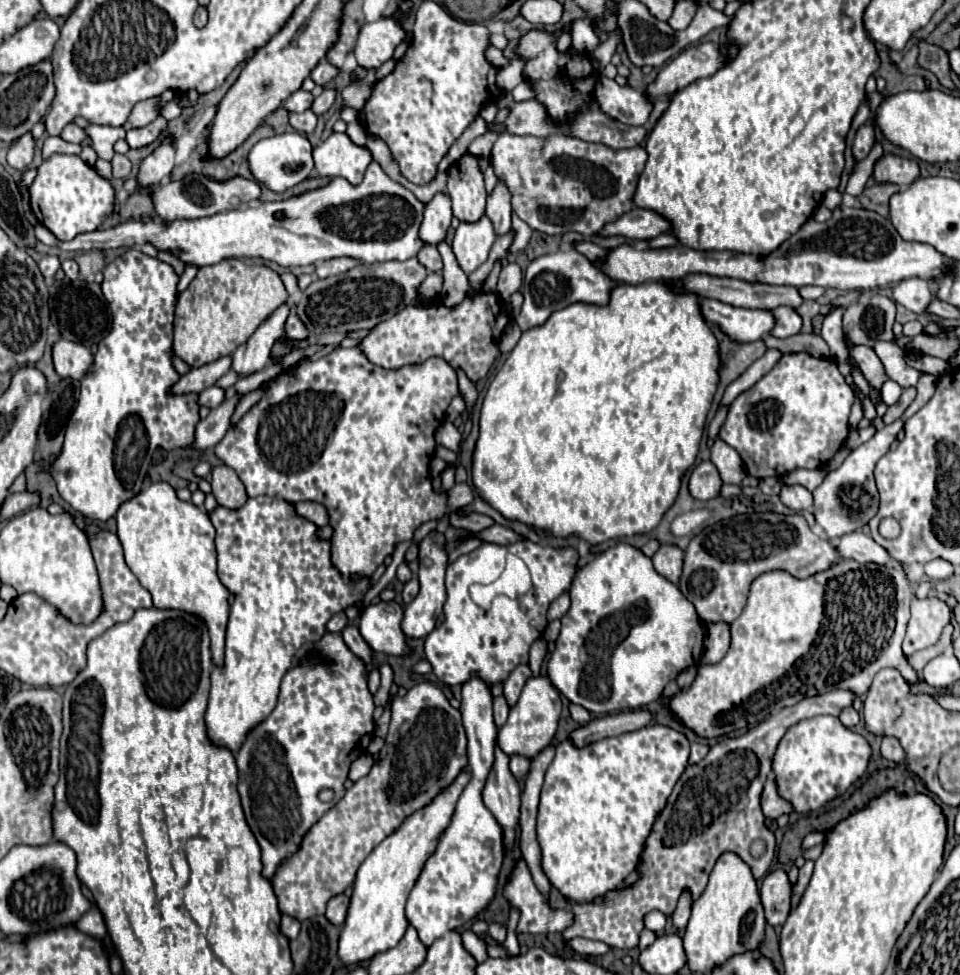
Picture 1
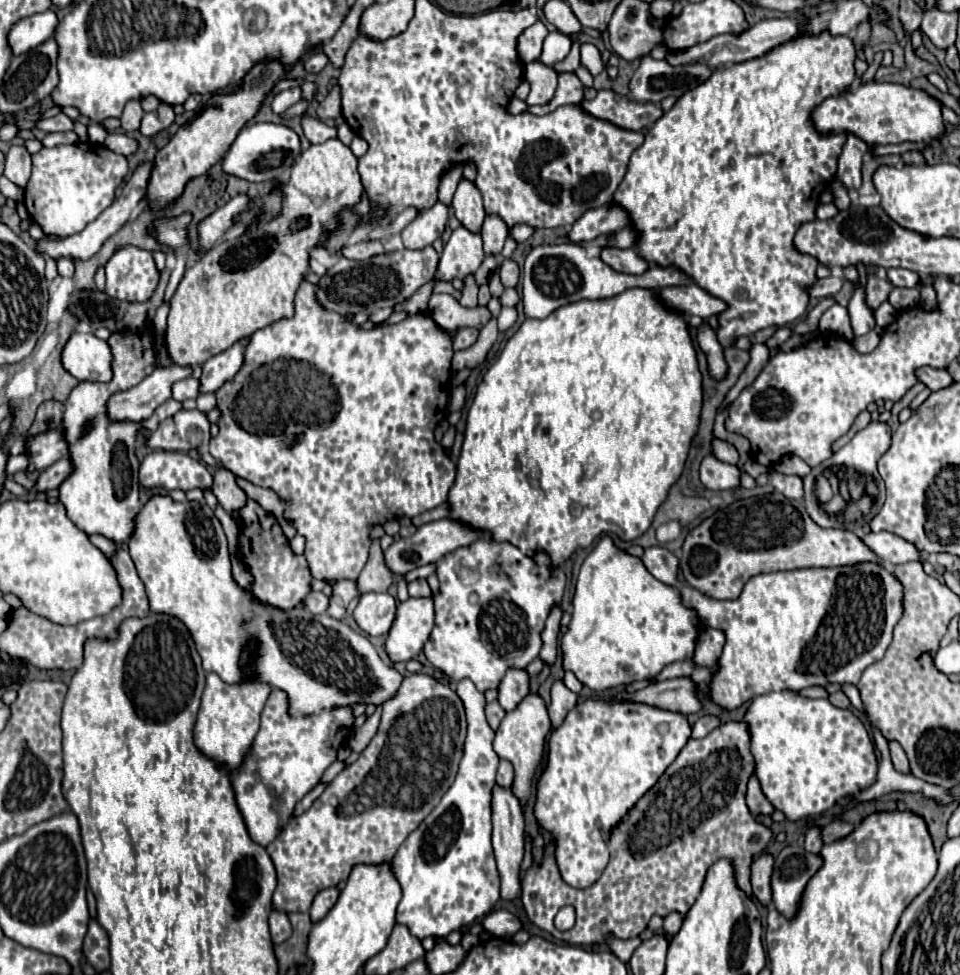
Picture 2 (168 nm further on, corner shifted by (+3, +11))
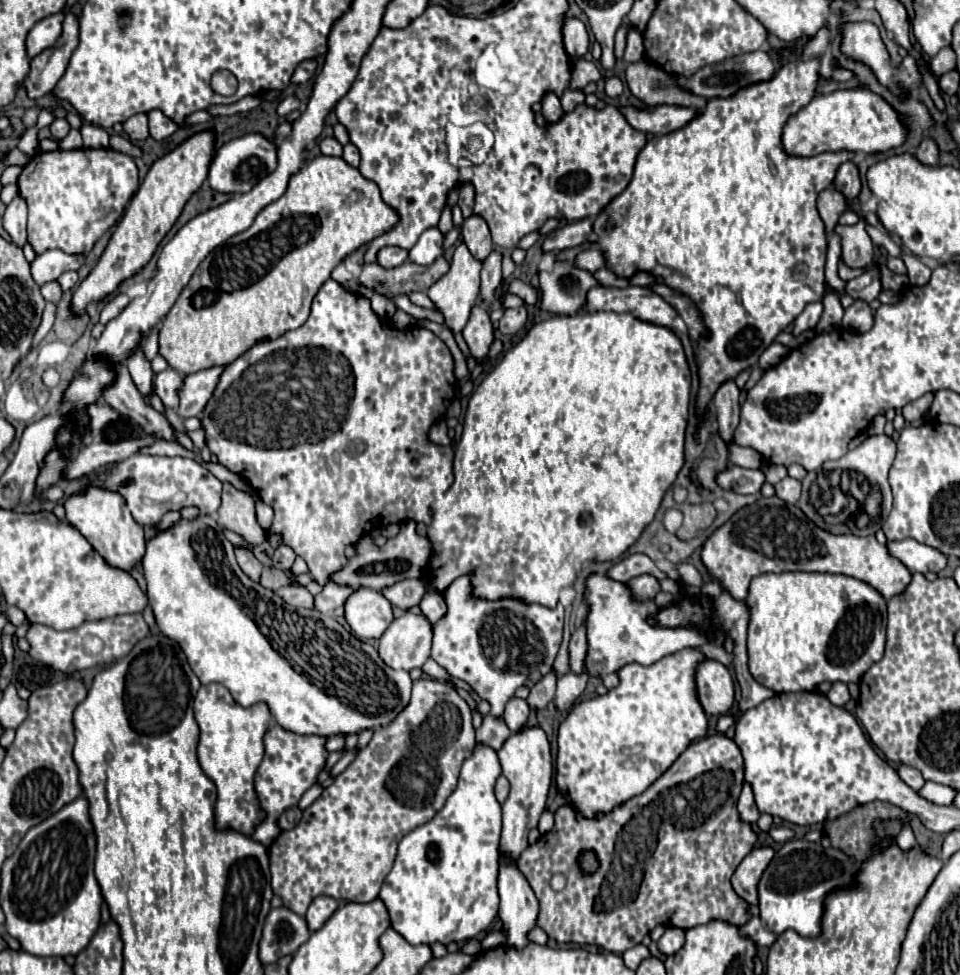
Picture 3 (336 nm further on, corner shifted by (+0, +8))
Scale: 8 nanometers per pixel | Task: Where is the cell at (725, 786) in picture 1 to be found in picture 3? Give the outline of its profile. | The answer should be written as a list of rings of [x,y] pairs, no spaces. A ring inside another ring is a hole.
[[[708,735],[694,741],[642,795],[622,803],[612,813],[576,821],[570,805],[560,807],[552,831],[542,835],[518,857],[518,867],[540,903],[536,925],[560,943],[598,945],[620,955],[638,945],[658,923],[680,929],[704,925],[710,919],[726,919],[734,925],[748,923],[752,919],[750,905],[738,897],[730,885],[732,873],[754,849],[758,839],[752,825],[744,823],[738,815],[736,803],[742,785],[744,759],[738,745],[726,735]],[[582,849],[594,849],[600,859],[600,867],[594,875],[582,875],[578,871],[576,855]],[[556,873],[566,877],[562,891],[550,887],[550,879]]]

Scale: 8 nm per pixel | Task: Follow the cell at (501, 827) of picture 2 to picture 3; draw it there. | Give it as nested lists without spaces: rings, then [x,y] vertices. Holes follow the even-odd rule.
[[[508,855],[500,857],[500,919],[508,933],[508,945],[524,947],[528,943],[526,935],[536,925],[538,901],[532,887],[526,883],[526,877],[520,873],[518,863]]]

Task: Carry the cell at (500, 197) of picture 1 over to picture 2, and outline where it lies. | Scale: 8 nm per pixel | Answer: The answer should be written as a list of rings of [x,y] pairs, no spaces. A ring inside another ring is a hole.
[[[487,216],[483,222],[483,250],[487,256],[501,256],[503,244],[509,236],[507,224],[503,224],[503,220],[499,216]]]

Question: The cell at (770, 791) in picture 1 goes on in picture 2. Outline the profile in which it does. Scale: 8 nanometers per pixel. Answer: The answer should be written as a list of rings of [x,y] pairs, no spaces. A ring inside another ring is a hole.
[[[751,776],[749,784],[747,784],[747,796],[745,796],[745,800],[747,800],[747,806],[749,806],[749,810],[751,810],[753,816],[759,816],[759,814],[767,816],[767,814],[773,814],[773,810],[775,810],[775,808],[767,802],[767,798],[763,796],[763,792],[761,792],[761,788],[759,788],[757,776]]]

